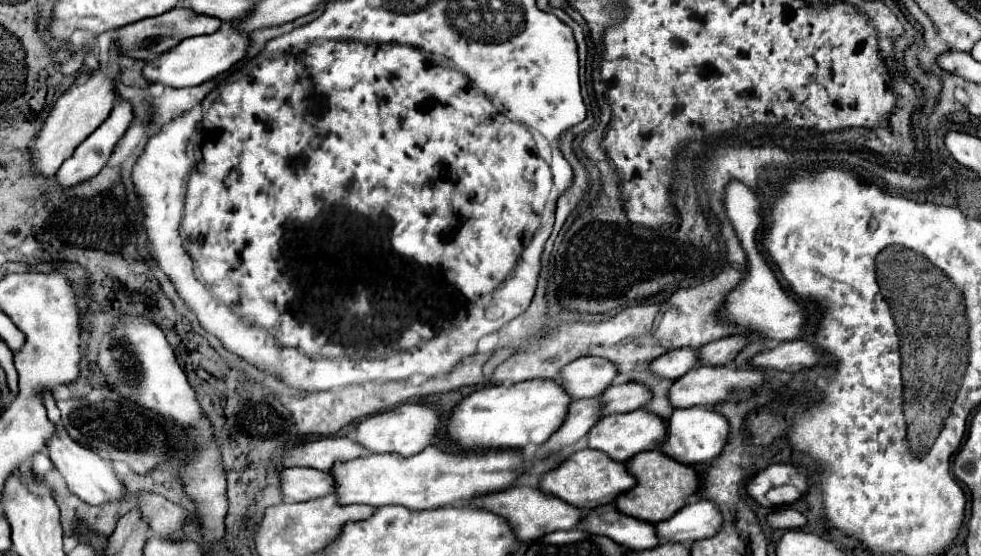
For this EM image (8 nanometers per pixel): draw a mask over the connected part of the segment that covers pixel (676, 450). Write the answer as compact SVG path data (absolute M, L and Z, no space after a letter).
M703 406L673 410L667 422L669 422L669 434L665 436L661 452L681 464L711 462L721 454L721 448L725 446L729 432L729 422L721 414L713 414L711 408L703 408Z

